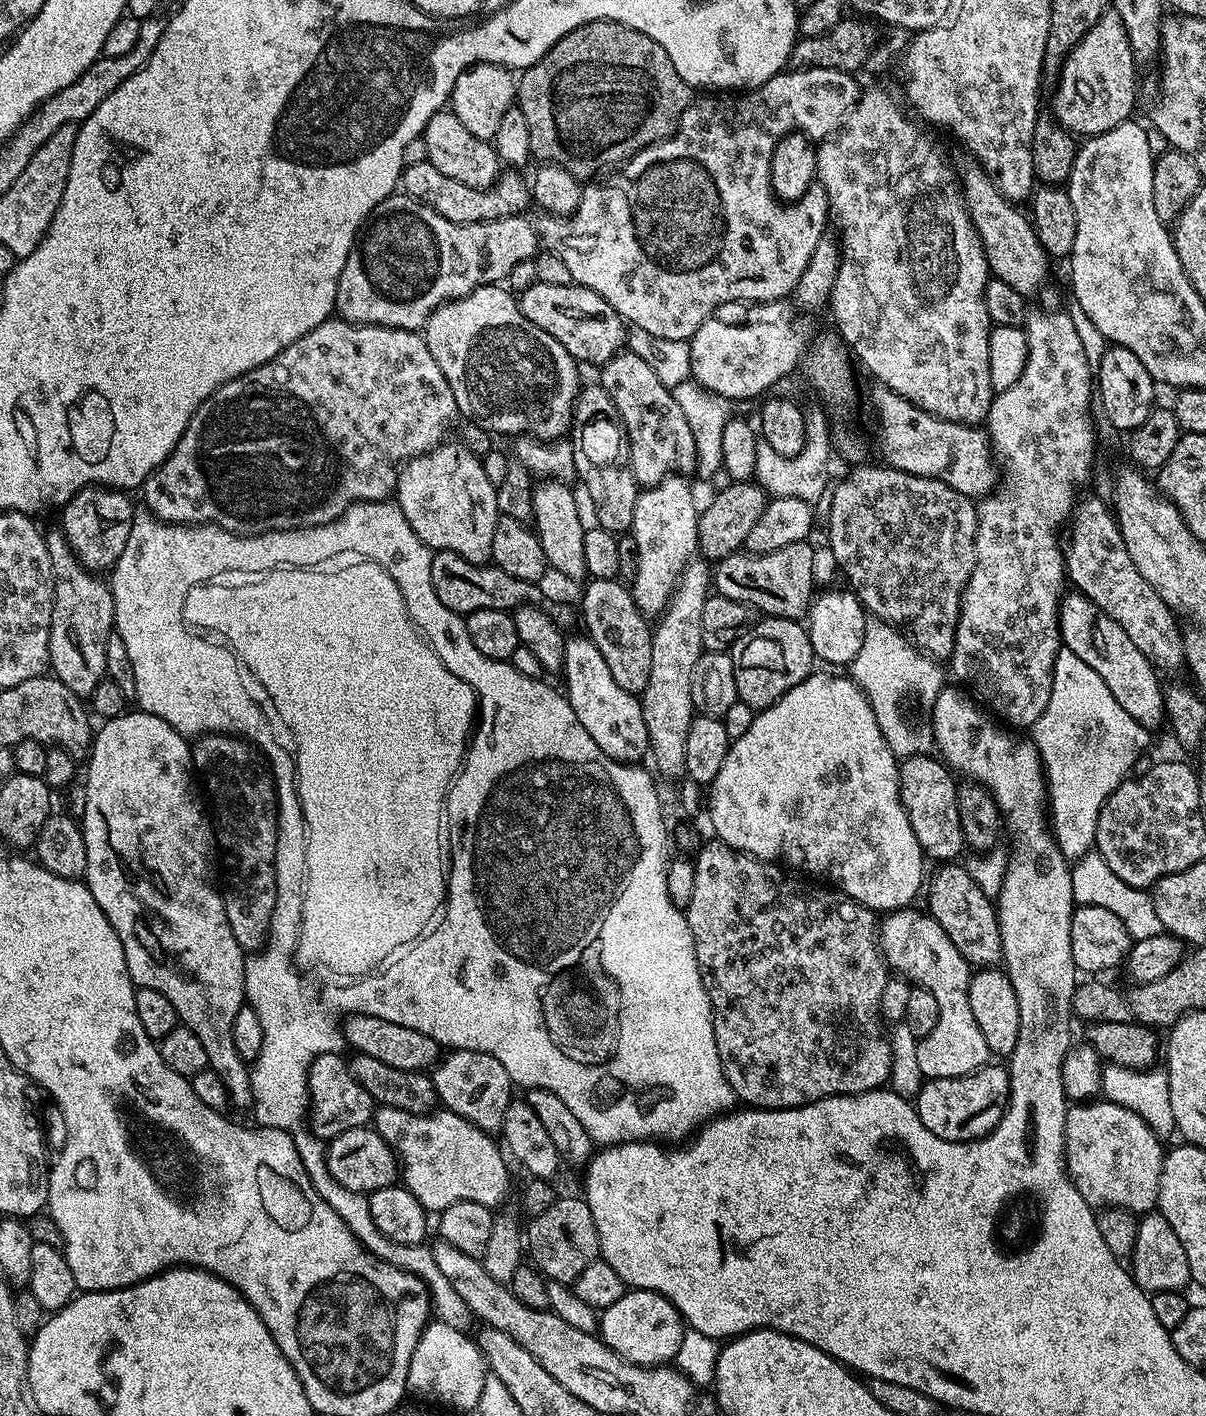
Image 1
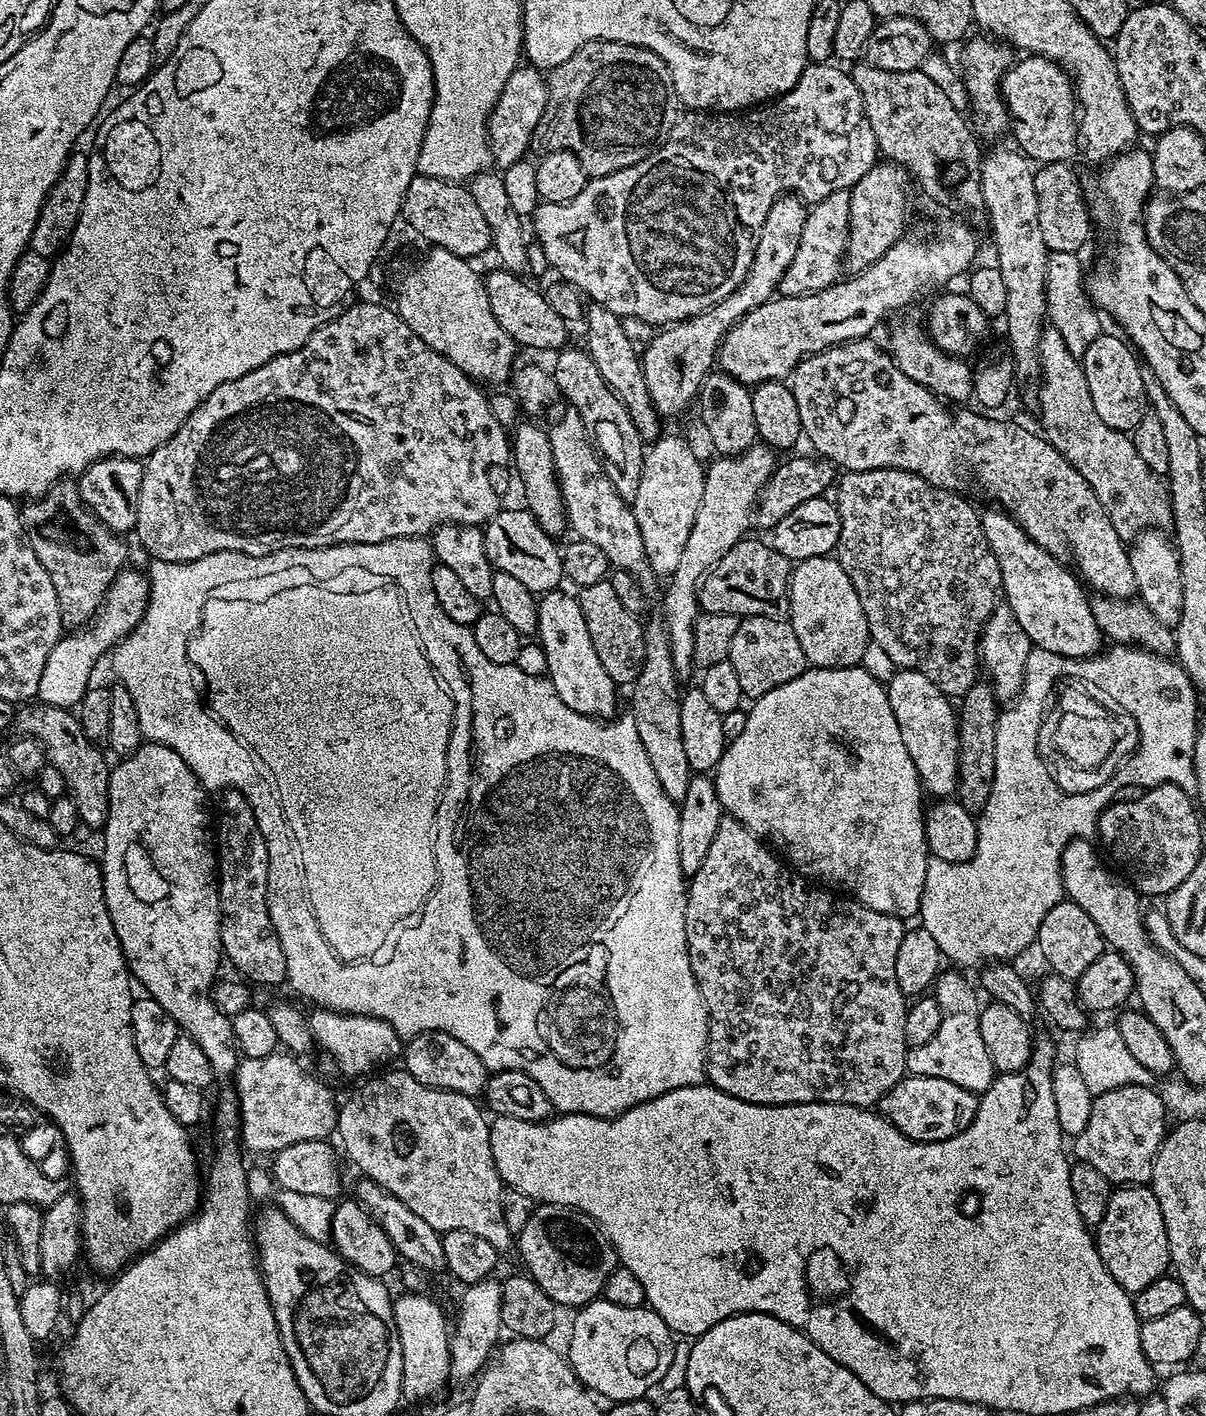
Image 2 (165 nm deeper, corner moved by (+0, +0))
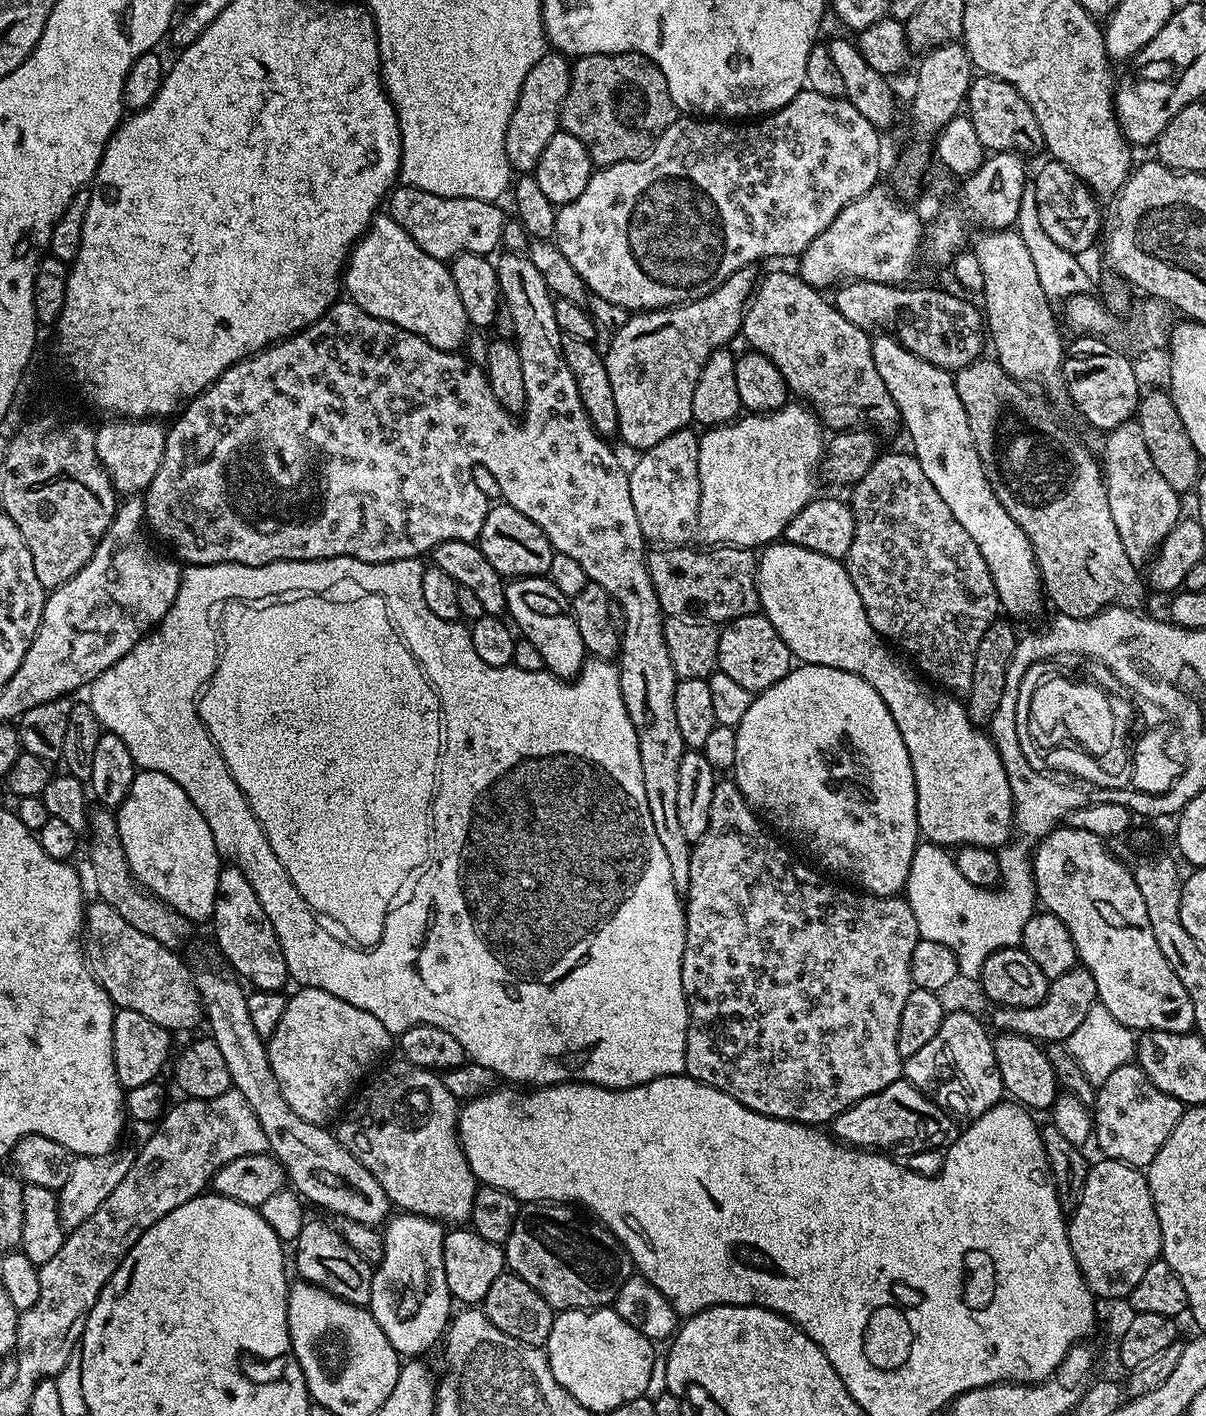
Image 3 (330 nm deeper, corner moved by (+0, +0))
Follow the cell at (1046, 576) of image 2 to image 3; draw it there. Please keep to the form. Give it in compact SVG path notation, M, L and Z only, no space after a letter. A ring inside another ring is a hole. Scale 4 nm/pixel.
M880 334L873 339L872 357L900 412L902 428L904 424L912 439L912 455L922 466L926 478L930 478L930 486L934 486L942 502L950 506L950 514L962 522L962 530L974 538L982 558L986 558L1001 609L1008 611L1009 617L1034 615L1040 608L1040 600L1042 604L1040 571L1034 550L1022 526L1018 526L1018 522L1006 514L1006 506L998 502L986 478L986 470L982 470L982 458L978 458L974 434L970 434L970 422L962 398L958 398L953 373L918 358L918 354L910 354L892 334Z

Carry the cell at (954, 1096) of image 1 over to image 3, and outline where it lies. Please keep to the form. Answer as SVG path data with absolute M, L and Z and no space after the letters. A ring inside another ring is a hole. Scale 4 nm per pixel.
M901 1078L886 1090L862 1098L845 1112L839 1112L831 1121L830 1132L842 1144L865 1150L892 1150L905 1148L908 1152L920 1152L923 1148L940 1148L952 1143L958 1135L957 1121L937 1106L928 1096L923 1096L913 1084Z

